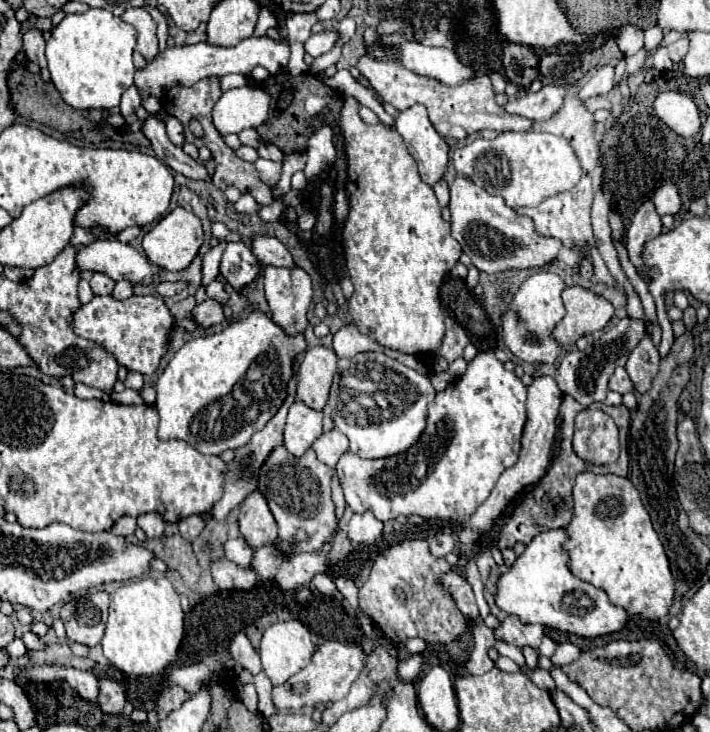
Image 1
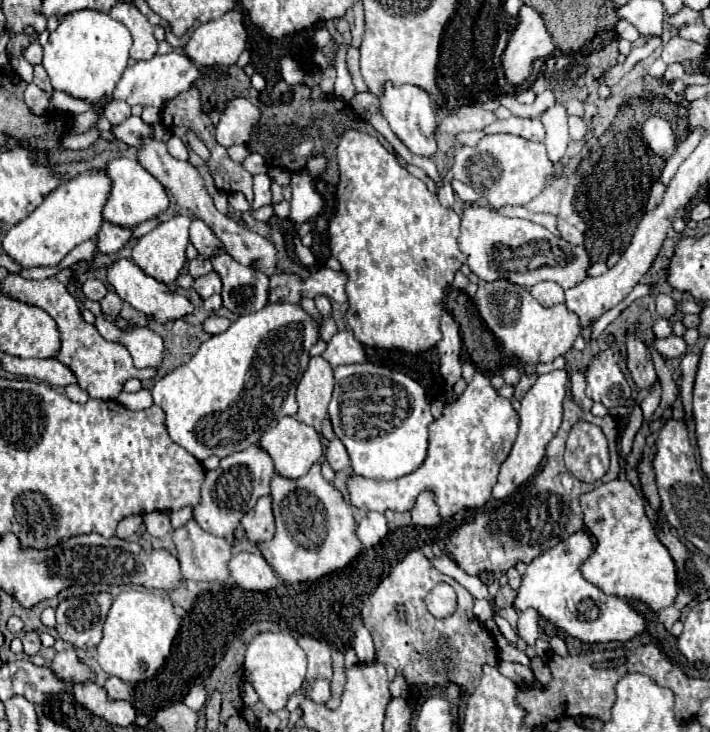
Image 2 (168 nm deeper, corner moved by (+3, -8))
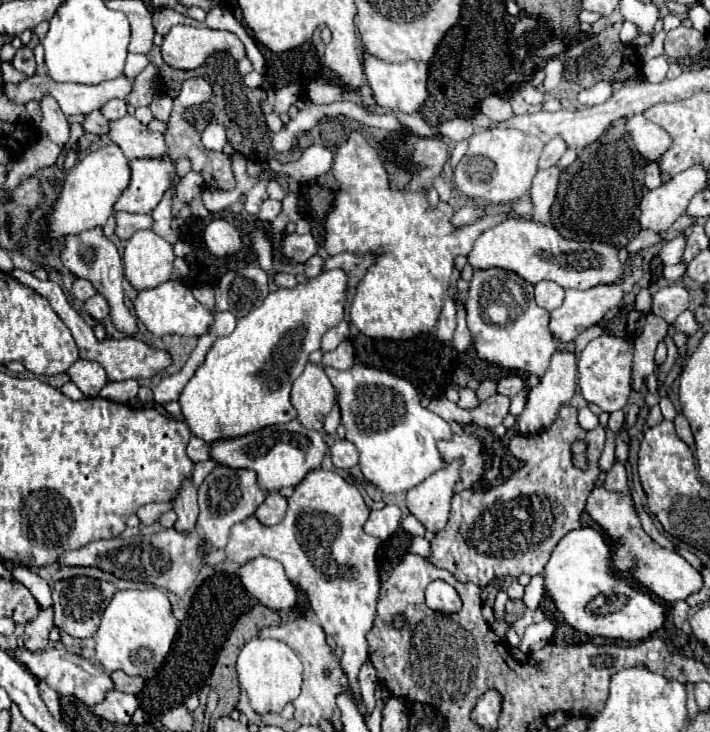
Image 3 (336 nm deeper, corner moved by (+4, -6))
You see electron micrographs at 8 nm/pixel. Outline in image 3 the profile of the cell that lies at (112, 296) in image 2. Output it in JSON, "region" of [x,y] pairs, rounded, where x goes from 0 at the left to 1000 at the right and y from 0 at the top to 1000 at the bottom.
{"region":[[[134,402],[128,410],[120,413],[120,421],[123,421],[123,426],[125,426],[134,437],[148,437],[148,434],[154,432],[154,415],[151,415],[148,404]]]}

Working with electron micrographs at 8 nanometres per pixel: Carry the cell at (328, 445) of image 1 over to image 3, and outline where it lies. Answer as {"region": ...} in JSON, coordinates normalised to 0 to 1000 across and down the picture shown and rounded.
{"region":[[[475,598],[472,607],[463,615],[466,615],[466,628],[469,628],[472,639],[492,642],[492,639],[503,637],[506,620],[503,620],[503,612],[492,601],[477,601]]]}

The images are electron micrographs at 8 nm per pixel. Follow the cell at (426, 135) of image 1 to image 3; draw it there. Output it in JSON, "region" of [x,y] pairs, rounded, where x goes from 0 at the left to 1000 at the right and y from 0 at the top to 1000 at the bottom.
{"region":[[[511,71],[511,96],[514,96],[520,117],[528,126],[531,142],[539,148],[551,148],[554,153],[587,156],[604,131],[601,128],[601,87],[596,87],[596,85],[573,82],[565,87],[548,87],[548,85],[539,85],[539,82]]]}

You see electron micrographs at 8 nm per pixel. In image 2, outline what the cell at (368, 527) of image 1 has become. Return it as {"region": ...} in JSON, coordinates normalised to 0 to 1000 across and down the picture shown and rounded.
{"region":[[[518,699],[504,716],[504,735],[515,747],[532,745],[545,730],[546,716],[541,702],[535,699]]]}

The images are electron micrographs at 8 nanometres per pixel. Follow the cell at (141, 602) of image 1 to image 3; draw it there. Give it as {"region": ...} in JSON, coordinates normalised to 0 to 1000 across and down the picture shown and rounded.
{"region":[[[168,806],[148,831],[139,863],[134,866],[137,902],[151,918],[173,915],[182,923],[214,926],[235,896],[251,859],[252,850],[230,806]]]}

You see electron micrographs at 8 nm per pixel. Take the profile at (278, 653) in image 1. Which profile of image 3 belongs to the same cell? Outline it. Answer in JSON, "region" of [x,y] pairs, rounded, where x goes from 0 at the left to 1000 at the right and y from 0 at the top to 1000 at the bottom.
{"region":[[[354,872],[337,891],[334,899],[337,934],[348,945],[356,970],[365,975],[396,973],[401,962],[413,959],[424,943],[424,902],[413,885],[387,872]]]}

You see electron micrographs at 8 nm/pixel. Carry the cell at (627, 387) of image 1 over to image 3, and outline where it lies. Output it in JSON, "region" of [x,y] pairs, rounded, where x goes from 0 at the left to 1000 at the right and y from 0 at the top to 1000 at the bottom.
{"region":[[[861,456],[832,464],[815,484],[815,530],[821,544],[841,552],[849,563],[875,560],[889,538],[889,500],[892,500],[892,467],[886,462],[869,462]]]}

